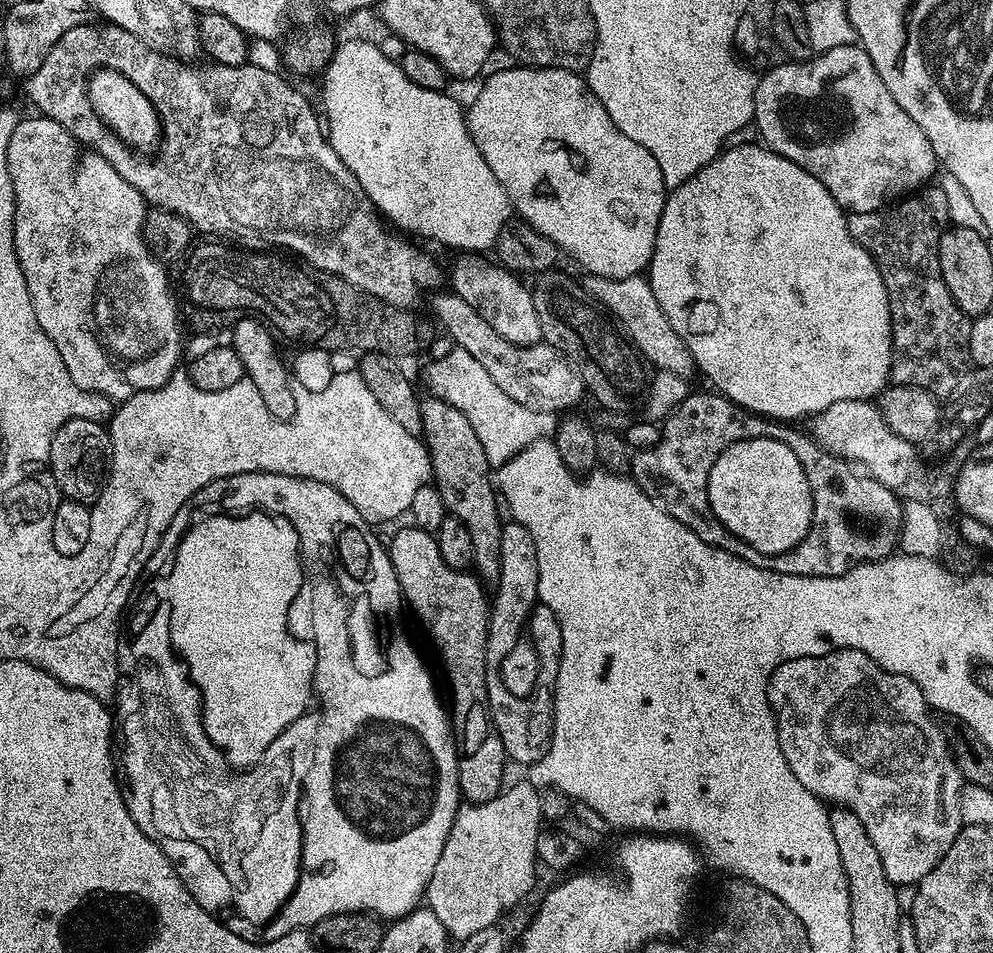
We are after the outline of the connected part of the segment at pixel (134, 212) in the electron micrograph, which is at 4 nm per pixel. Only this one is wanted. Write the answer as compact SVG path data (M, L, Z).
M32 114L29 120L21 119L17 123L14 134L10 134L10 146L6 150L10 182L14 186L14 248L18 254L18 262L22 274L26 278L28 293L34 306L34 318L38 318L38 326L54 342L58 354L62 354L62 362L66 362L66 370L70 378L82 390L96 392L99 396L106 396L116 402L123 402L131 398L134 392L145 392L162 386L177 371L179 360L185 351L186 336L180 333L180 316L176 313L176 300L172 297L172 288L168 285L168 276L164 273L165 265L157 260L144 241L144 214L146 201L106 158L97 152L85 150L77 144L69 132L56 120L51 120L39 114Z

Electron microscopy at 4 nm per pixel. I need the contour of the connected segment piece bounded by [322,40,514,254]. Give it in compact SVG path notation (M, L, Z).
M348 40L343 44L343 42L337 43L336 51L332 54L332 60L328 63L328 67L324 69L322 73L322 79L324 79L324 112L322 108L322 116L326 121L326 135L328 138L329 144L332 145L332 149L338 154L338 158L343 162L344 165L354 174L354 178L360 184L360 189L369 200L372 201L375 209L383 216L389 216L394 223L397 224L400 228L405 228L408 232L413 232L416 236L425 236L428 240L437 240L440 244L445 244L448 248L464 248L460 250L465 250L470 254L484 254L484 251L495 249L496 239L498 234L502 234L502 230L508 225L508 223L513 219L514 209L512 204L508 200L508 195L506 190L502 190L502 182L498 182L498 178L494 178L494 170L490 170L490 166L486 166L486 158L482 158L482 154L478 150L478 146L474 146L474 138L468 132L468 121L466 119L465 109L460 108L460 104L455 100L454 97L448 96L447 91L435 92L434 90L422 90L422 86L414 86L414 82L410 82L410 78L406 78L406 74L402 74L399 63L391 55L387 56L382 49L379 48L376 44L371 44L368 40Z

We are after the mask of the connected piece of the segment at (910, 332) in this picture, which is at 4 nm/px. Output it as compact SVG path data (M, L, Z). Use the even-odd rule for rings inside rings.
M939 186L921 187L877 212L854 212L848 216L848 229L878 266L884 279L892 319L892 384L924 388L937 398L951 397L958 382L970 371L970 330L972 320L954 302L940 269L940 239L948 231L950 219L946 194Z

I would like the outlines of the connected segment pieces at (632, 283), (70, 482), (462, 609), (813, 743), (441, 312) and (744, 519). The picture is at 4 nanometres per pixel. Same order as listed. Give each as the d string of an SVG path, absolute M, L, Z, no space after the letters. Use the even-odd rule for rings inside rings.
M643 275L621 280L596 278L591 282L593 283L590 284L591 295L615 317L619 327L626 333L627 339L653 369L685 378L691 377L694 365L690 350L684 345L682 338L678 338L674 326L670 326L666 314L662 314L662 306L658 306L658 298L654 298L654 290Z
M68 420L50 442L50 471L61 497L91 505L108 483L112 467L112 438L104 424L89 420Z
M409 527L391 533L393 544L387 548L388 557L398 578L403 603L412 607L417 622L432 639L448 679L452 735L456 737L460 757L461 797L470 804L490 802L505 787L506 763L502 738L492 724L492 711L488 708L486 646L490 596L484 593L486 588L479 576L468 570L454 570L442 562L438 542L431 531Z
M838 648L835 652L827 652L821 656L794 658L790 662L779 664L772 671L768 683L768 701L773 714L776 715L776 729L782 754L786 754L786 762L790 762L790 770L794 770L794 778L798 778L798 782L802 782L802 786L806 786L810 794L820 797L821 801L832 806L848 808L854 814L858 814L858 818L862 818L862 826L866 826L866 834L870 834L870 842L874 842L874 846L878 849L878 858L882 858L882 870L886 870L886 878L890 878L892 884L915 886L922 878L926 878L926 874L930 874L930 870L938 866L938 862L946 854L946 850L950 850L950 846L960 833L962 825L959 802L962 777L956 768L956 758L950 747L950 740L944 737L943 730L936 725L937 717L930 711L922 690L918 690L918 686L910 682L910 678L887 672L864 652L853 648Z
M437 291L433 295L437 295L432 300L433 314L431 313L435 323L443 329L455 347L466 350L466 354L478 358L486 374L490 374L490 378L494 378L494 383L504 393L510 394L514 402L522 402L522 406L530 410L564 414L575 409L572 407L580 399L585 399L584 379L580 377L571 360L565 358L558 349L543 342L515 344L502 338L502 334L498 334L494 326L490 326L490 322L486 322L486 318L482 318L482 314L474 310L474 306L470 306L470 302L457 296L455 291L444 291Z
M742 439L720 452L708 475L707 494L707 507L724 528L764 555L777 556L788 552L806 536L812 525L813 494L805 468L794 450L777 439Z

